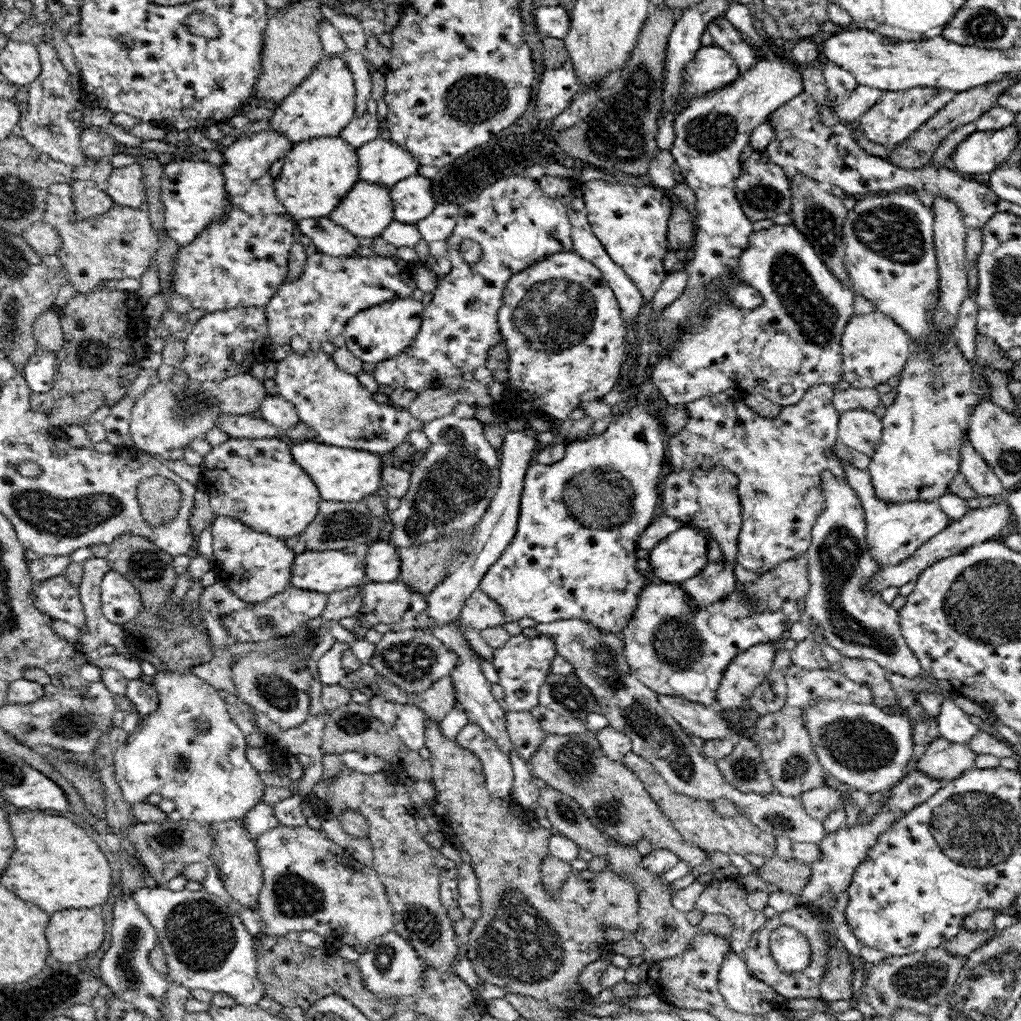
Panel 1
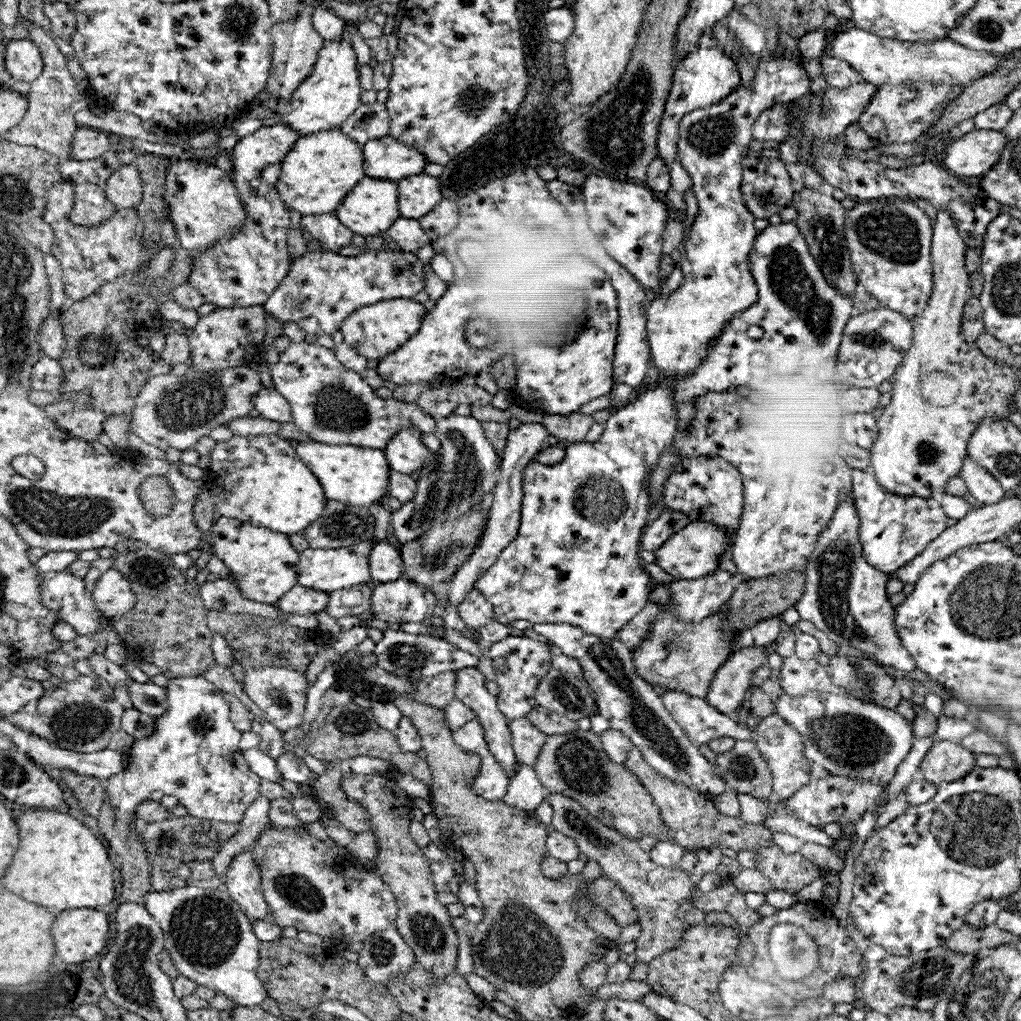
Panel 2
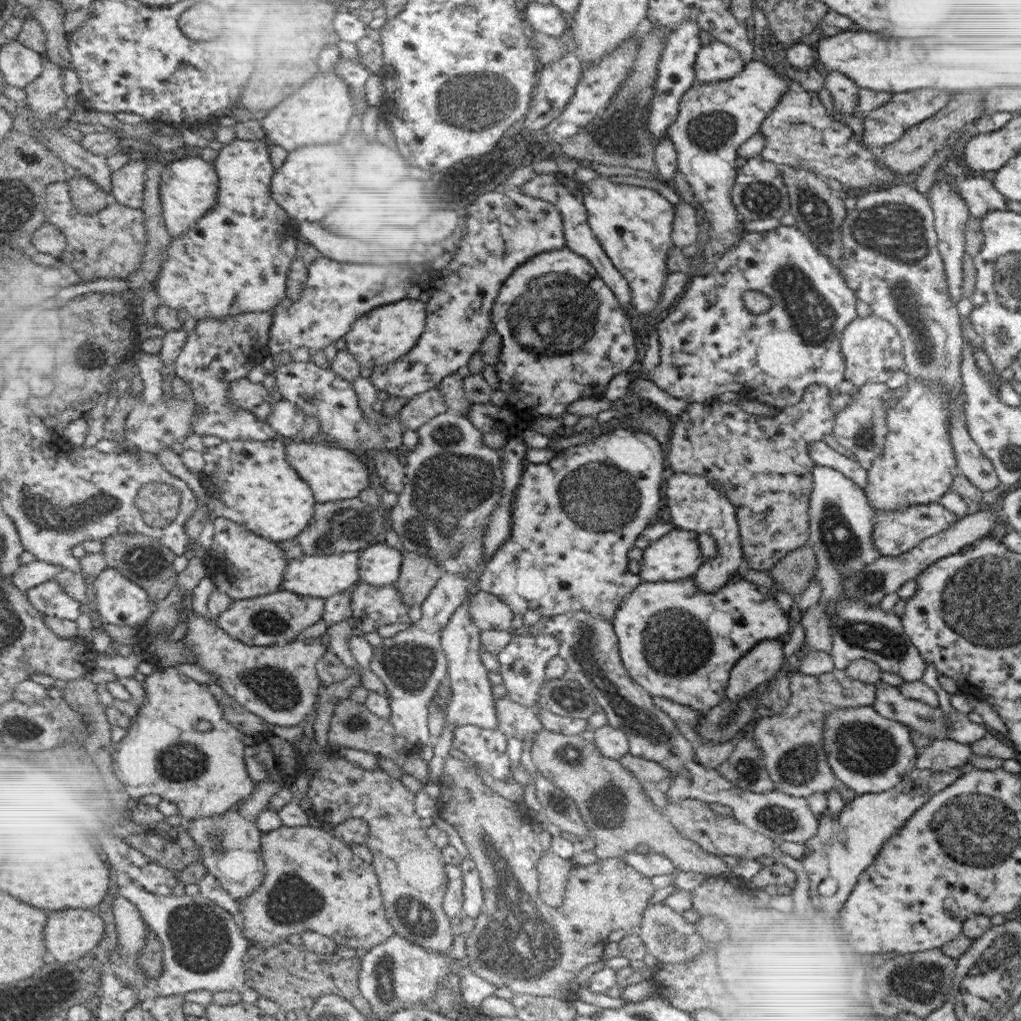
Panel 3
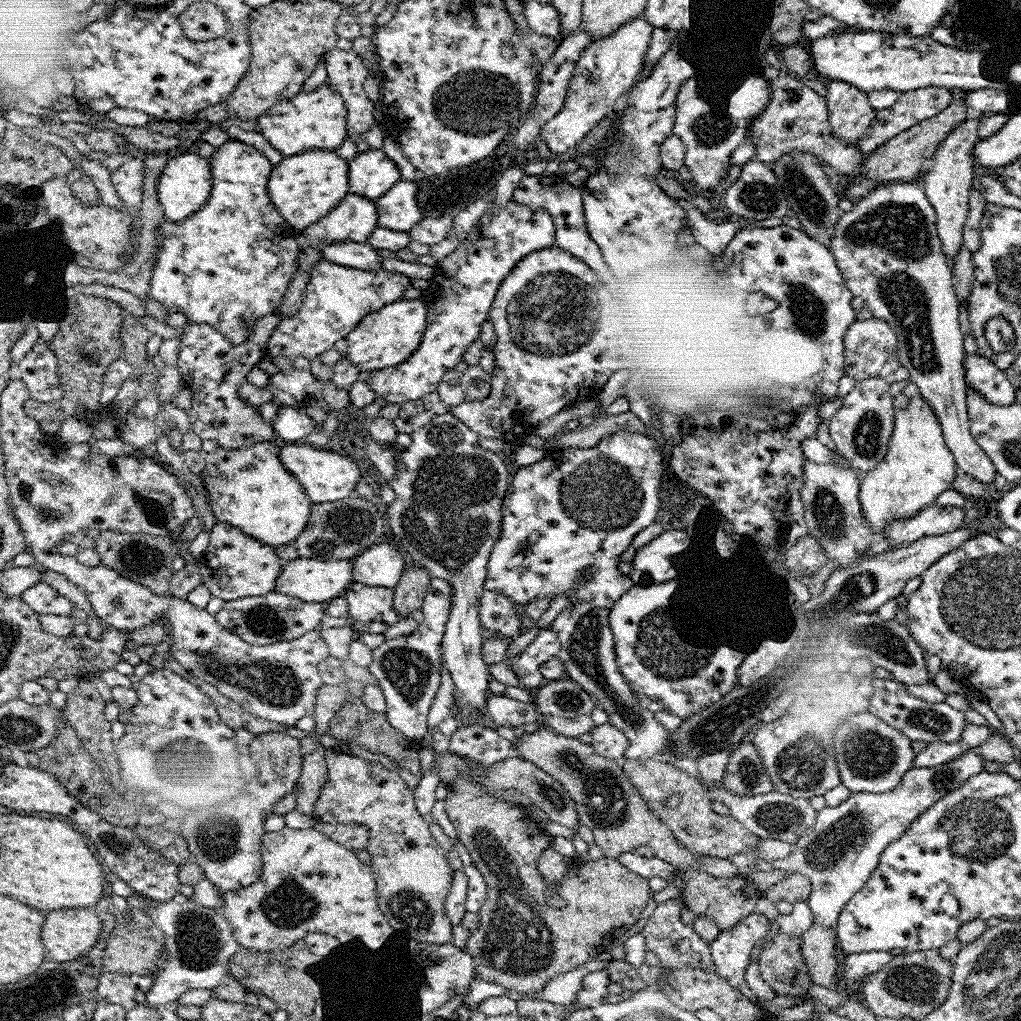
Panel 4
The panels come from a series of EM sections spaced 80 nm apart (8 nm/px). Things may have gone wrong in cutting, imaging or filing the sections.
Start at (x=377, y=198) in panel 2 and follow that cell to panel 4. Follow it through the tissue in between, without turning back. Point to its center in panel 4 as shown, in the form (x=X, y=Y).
(x=355, y=221)

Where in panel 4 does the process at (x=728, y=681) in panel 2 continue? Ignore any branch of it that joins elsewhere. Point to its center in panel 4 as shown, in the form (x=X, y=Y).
(x=772, y=650)

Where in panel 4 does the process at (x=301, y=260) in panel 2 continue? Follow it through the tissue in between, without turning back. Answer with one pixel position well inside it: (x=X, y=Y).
(x=338, y=298)

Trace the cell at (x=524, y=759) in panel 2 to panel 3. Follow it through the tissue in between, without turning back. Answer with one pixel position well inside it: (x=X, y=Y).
(x=514, y=720)

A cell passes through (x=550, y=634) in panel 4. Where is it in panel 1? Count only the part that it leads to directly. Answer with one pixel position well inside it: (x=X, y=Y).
(x=523, y=665)

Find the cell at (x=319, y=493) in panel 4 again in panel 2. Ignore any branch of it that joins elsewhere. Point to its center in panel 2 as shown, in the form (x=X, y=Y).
(x=359, y=476)

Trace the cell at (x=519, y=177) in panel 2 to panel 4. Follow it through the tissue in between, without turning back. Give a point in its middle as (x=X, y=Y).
(x=464, y=285)

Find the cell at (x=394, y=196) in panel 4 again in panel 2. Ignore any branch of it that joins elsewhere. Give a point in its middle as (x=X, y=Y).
(x=419, y=195)

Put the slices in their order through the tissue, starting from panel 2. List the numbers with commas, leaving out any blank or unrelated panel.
2, 1, 3, 4

